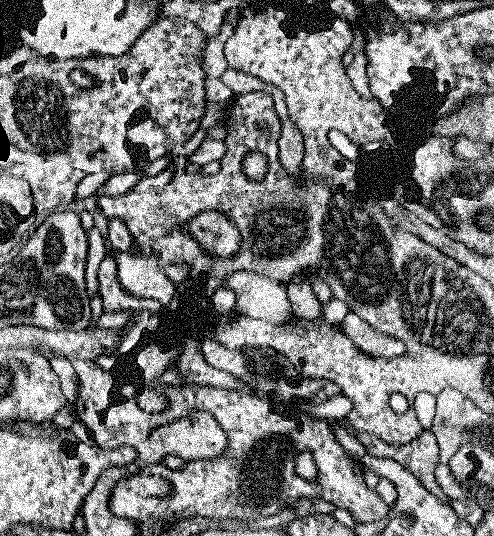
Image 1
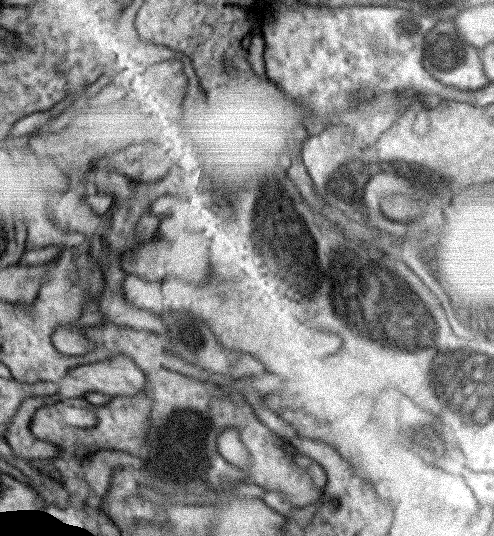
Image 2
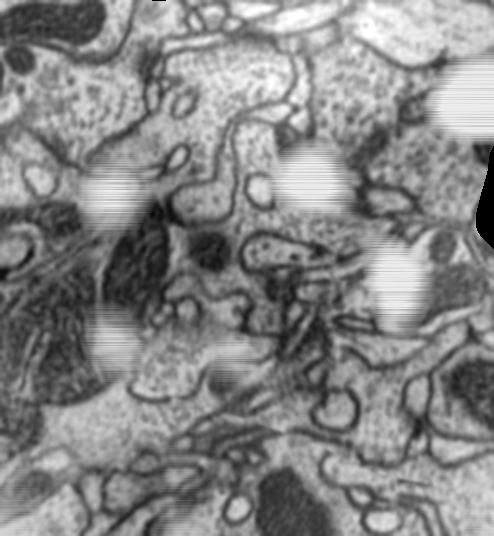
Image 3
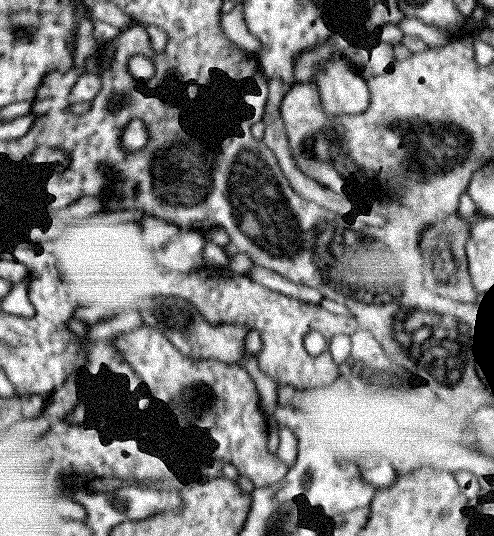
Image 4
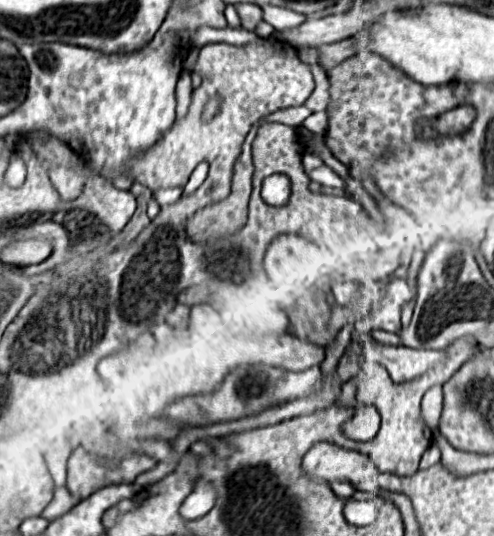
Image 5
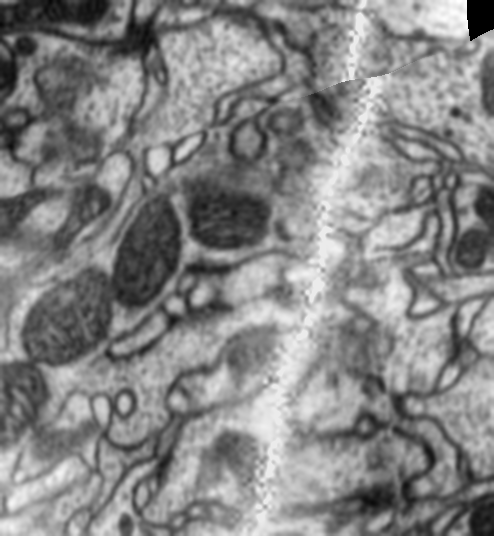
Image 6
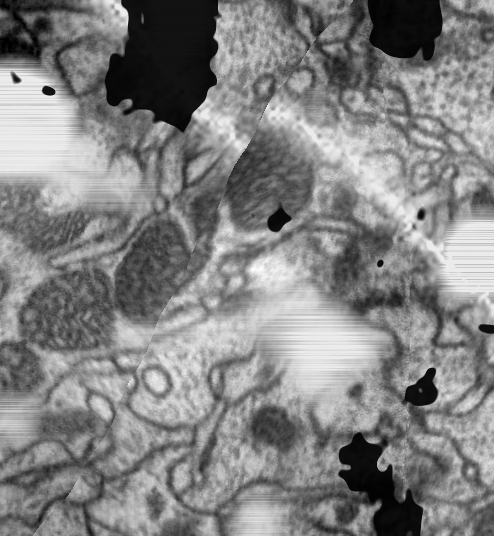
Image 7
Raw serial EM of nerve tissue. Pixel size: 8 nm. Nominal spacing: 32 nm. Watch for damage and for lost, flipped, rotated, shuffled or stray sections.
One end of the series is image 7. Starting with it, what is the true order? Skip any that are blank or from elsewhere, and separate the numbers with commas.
7, 4, 6, 1, 2, 5, 3

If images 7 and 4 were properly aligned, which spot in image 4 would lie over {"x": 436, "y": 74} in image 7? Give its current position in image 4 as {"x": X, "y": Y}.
{"x": 11, "y": 54}

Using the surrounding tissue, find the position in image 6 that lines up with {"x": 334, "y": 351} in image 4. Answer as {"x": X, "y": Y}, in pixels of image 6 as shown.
{"x": 108, "y": 412}

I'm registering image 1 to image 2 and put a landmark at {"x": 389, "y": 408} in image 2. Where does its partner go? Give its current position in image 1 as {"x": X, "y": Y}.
{"x": 451, "y": 408}

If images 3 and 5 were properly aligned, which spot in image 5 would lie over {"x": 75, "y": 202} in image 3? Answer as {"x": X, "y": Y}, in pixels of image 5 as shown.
{"x": 98, "y": 210}

